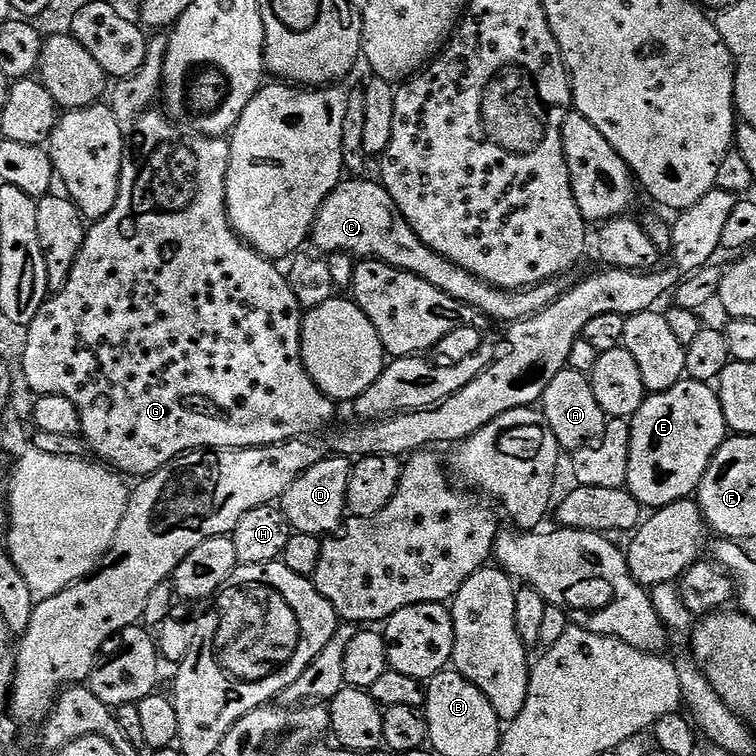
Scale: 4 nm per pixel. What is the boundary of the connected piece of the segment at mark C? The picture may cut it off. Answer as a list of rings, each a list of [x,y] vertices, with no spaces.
[[[344,178],[338,187],[322,202],[312,227],[311,243],[321,248],[321,253],[348,252],[353,258],[381,260],[390,266],[409,272],[430,286],[438,286],[442,294],[450,294],[458,302],[470,306],[475,312],[481,312],[489,321],[508,320],[515,322],[525,320],[527,316],[546,310],[555,300],[568,291],[570,284],[567,279],[557,278],[536,284],[532,288],[513,290],[510,288],[495,288],[482,278],[470,274],[470,270],[462,270],[450,258],[442,258],[406,222],[406,218],[398,210],[394,198],[384,189],[384,185],[364,178]]]

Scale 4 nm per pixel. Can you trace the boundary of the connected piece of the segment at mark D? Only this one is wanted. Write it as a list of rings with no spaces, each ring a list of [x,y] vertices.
[[[336,456],[333,460],[332,457],[325,458],[322,462],[310,466],[310,470],[298,477],[290,490],[286,490],[282,497],[282,510],[293,532],[328,538],[341,531],[348,511],[346,490],[352,473],[352,464],[347,460],[349,457],[344,456]]]

